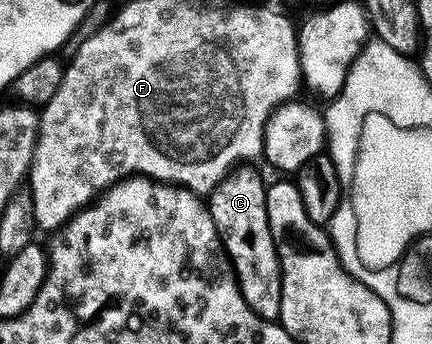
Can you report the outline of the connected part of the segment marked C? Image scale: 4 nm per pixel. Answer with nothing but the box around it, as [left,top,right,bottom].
[207,164,281,320]

